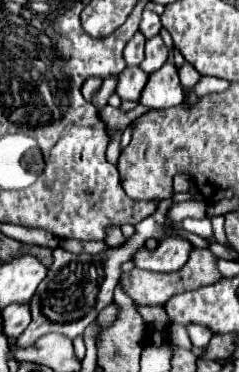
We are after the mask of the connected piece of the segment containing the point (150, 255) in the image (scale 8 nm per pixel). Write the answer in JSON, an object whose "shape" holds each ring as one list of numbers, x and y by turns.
{"shape":[[162,238,154,250,142,248,138,256,134,256,136,268,150,270,150,272,176,272,180,270,190,254,192,244,184,238]]}

